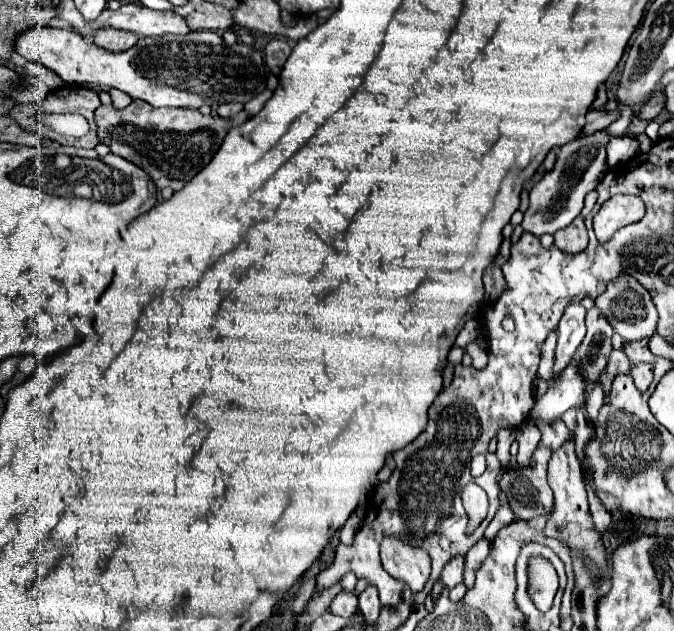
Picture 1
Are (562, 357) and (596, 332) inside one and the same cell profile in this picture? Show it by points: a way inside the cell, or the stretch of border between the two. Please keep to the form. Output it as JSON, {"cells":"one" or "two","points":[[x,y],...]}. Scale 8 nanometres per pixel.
{"cells":"two","points":[[572,361],[575,352],[578,352],[579,346],[583,343],[584,337],[586,336],[586,311]]}

